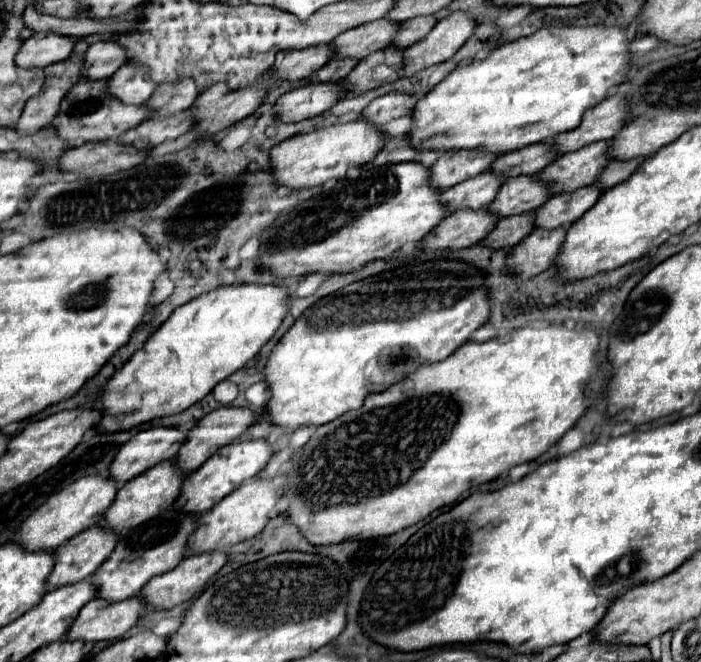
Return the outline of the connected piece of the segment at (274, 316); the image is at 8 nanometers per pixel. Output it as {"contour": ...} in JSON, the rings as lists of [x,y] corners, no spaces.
{"contour":[[[229,284],[219,286],[211,292],[193,298],[191,302],[179,306],[161,328],[145,342],[141,350],[137,350],[121,370],[113,374],[113,378],[105,386],[105,394],[101,398],[103,420],[99,422],[99,432],[115,432],[119,428],[133,428],[153,418],[177,414],[191,404],[199,402],[207,396],[221,380],[229,378],[233,372],[241,370],[249,360],[253,360],[259,350],[273,338],[279,324],[287,316],[291,306],[291,296],[285,286],[277,284]]]}

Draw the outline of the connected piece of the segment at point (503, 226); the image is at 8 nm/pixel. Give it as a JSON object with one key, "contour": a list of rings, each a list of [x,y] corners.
{"contour":[[[533,212],[507,216],[495,226],[495,232],[491,232],[491,236],[487,240],[483,240],[483,244],[491,244],[491,248],[515,246],[521,240],[525,240],[533,230],[535,230],[535,214]]]}

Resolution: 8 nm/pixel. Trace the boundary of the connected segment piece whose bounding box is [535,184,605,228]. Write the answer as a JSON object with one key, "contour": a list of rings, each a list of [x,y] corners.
{"contour":[[[583,186],[575,192],[555,194],[551,200],[535,210],[539,212],[539,228],[559,228],[559,226],[571,226],[577,222],[603,194],[605,190],[599,186]]]}

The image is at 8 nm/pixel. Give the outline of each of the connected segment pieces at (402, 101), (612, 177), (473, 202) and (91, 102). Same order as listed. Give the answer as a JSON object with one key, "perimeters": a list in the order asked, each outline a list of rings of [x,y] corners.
{"perimeters":[[[[389,92],[377,100],[373,100],[363,112],[361,116],[365,120],[371,120],[373,124],[387,124],[395,118],[401,118],[401,116],[407,116],[407,114],[413,114],[413,108],[415,104],[419,102],[421,98],[417,94],[407,94],[407,92]]],[[[633,158],[633,160],[615,160],[607,166],[607,172],[603,172],[599,184],[603,184],[603,188],[613,188],[621,182],[625,182],[647,158]]],[[[483,172],[475,178],[469,178],[461,184],[455,184],[443,192],[443,200],[451,204],[451,212],[459,208],[483,208],[489,206],[491,200],[499,194],[505,176],[495,172]]],[[[79,80],[71,88],[71,92],[67,92],[59,116],[53,120],[53,126],[57,128],[63,140],[67,140],[73,146],[79,146],[83,142],[117,140],[121,134],[125,134],[131,128],[137,128],[143,120],[147,120],[153,114],[153,110],[147,106],[123,104],[107,92],[107,86],[109,80]]]]}

